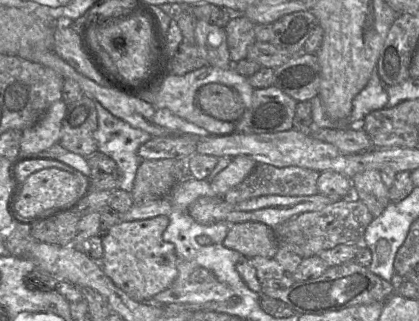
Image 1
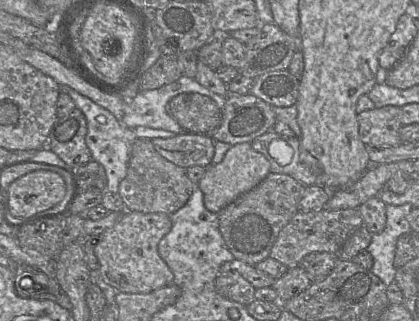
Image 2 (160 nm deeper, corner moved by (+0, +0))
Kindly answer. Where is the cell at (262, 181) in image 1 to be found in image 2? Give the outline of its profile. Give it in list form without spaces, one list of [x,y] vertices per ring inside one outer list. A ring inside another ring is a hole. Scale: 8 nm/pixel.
[[[271,172],[255,188],[218,213],[220,233],[235,259],[255,265],[269,257],[279,232],[299,212],[298,205],[305,188],[289,175]]]

